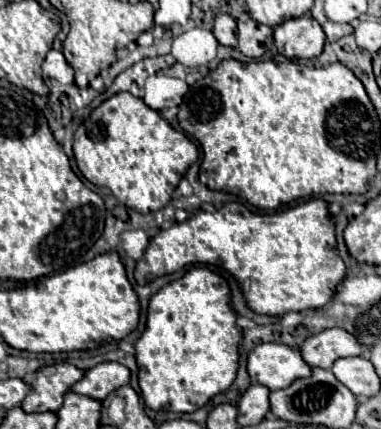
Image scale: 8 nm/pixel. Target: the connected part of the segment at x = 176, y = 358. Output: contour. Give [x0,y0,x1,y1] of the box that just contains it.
[135,267,241,413]

